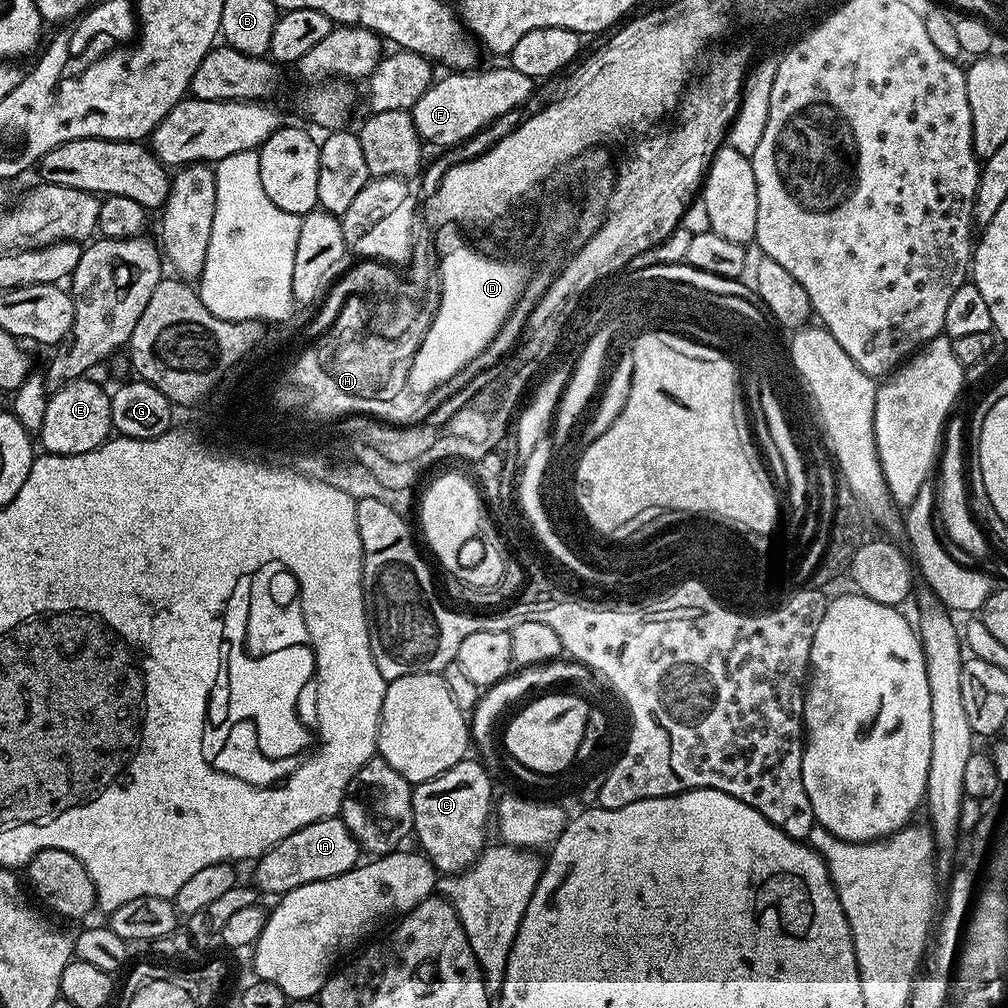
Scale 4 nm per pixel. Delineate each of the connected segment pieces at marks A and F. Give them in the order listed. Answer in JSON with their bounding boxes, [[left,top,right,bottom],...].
[[251,816,362,898],[410,66,534,146]]

